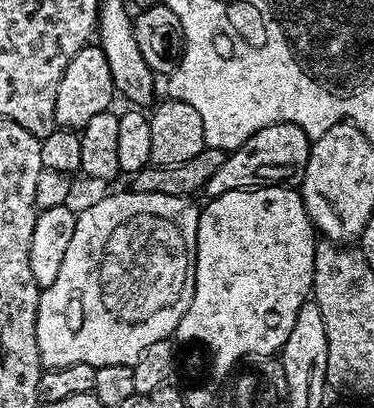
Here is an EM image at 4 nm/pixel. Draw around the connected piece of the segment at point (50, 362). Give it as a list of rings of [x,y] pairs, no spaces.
[[[131,189],[118,191],[115,195],[106,195],[103,199],[95,201],[91,207],[77,212],[76,230],[72,232],[72,242],[68,244],[68,250],[64,261],[60,265],[60,273],[52,285],[41,288],[38,296],[38,308],[36,309],[36,345],[40,351],[43,368],[67,367],[68,365],[92,365],[103,367],[104,365],[128,365],[133,367],[136,361],[140,361],[140,353],[153,345],[155,341],[169,339],[174,330],[180,325],[180,317],[188,309],[194,292],[194,254],[196,253],[196,233],[198,232],[199,204],[194,204],[193,198],[181,195],[180,197],[168,197],[164,193],[136,192]]]

